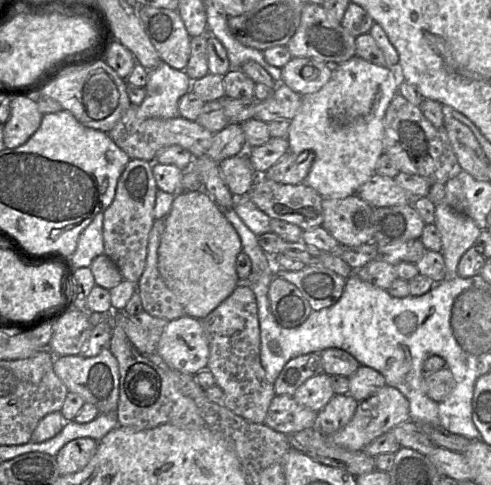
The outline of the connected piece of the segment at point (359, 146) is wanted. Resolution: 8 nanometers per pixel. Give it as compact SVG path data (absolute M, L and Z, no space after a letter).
M357 56L332 66L330 80L319 91L302 96L301 107L290 120L286 138L289 152L296 155L304 151L313 152L308 158L307 163L313 162L304 183L323 198L343 199L356 194L359 187L375 174L377 160L384 153L383 119L391 100L398 93L401 80L397 69L381 67Z

